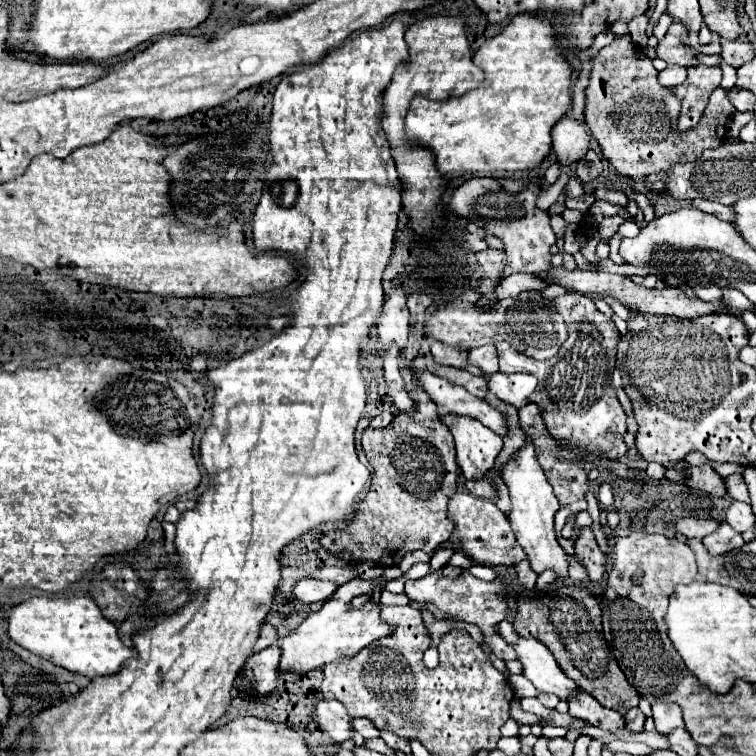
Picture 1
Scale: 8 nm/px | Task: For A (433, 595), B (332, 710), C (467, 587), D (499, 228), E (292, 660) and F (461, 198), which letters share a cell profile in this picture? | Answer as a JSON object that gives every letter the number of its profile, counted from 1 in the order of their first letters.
{"A":1,"B":2,"C":1,"D":3,"E":4,"F":3}

